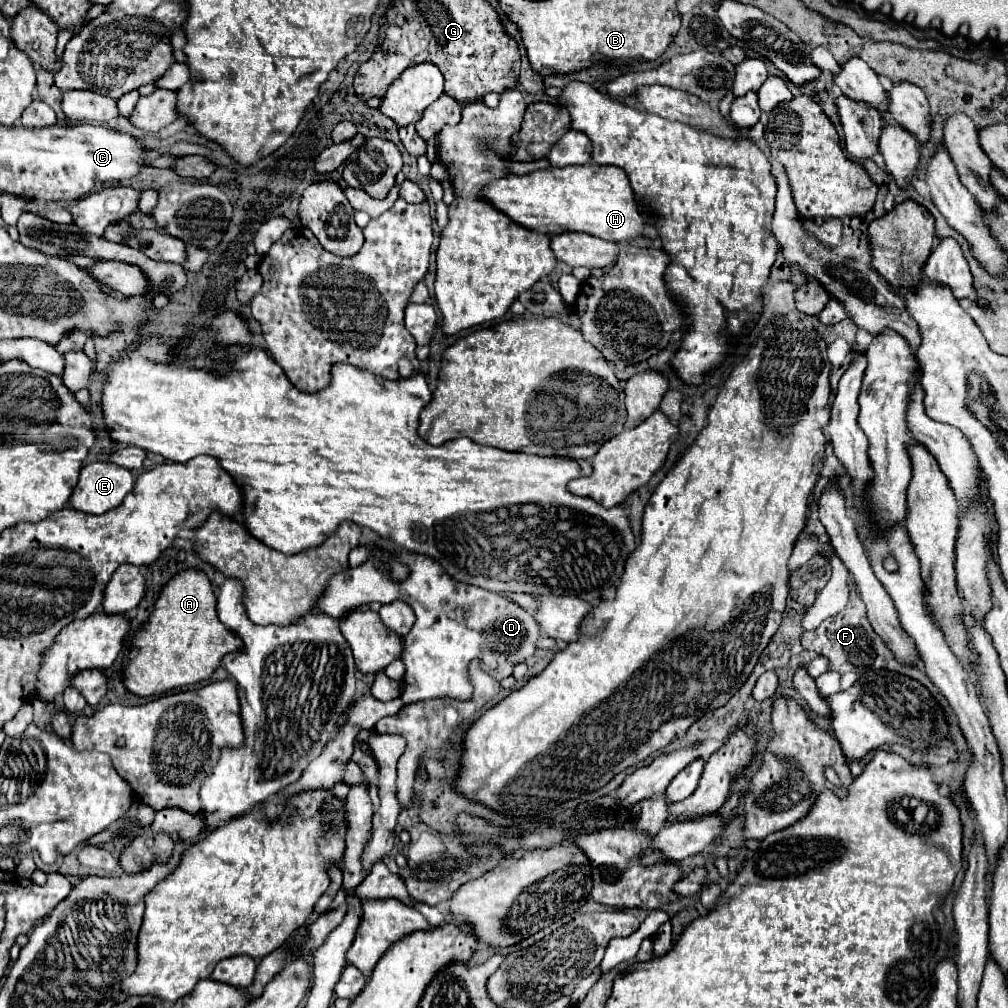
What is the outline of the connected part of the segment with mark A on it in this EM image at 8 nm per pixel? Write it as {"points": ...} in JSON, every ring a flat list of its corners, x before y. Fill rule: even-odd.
{"points":[[187,569,177,573,161,589,145,629,135,633,131,647,125,659,123,683,139,697,153,697,205,681,221,665,225,655,243,649,243,641,219,621,217,597,207,575]]}

